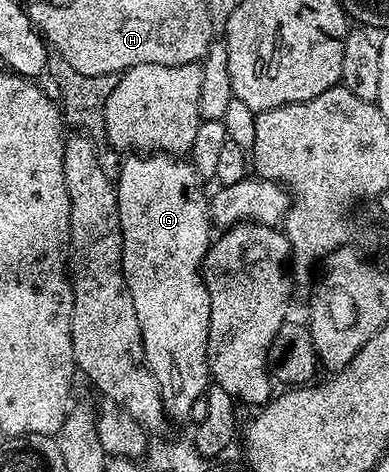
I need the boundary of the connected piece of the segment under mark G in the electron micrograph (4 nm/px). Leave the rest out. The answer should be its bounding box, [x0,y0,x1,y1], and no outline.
[115,152,210,420]

